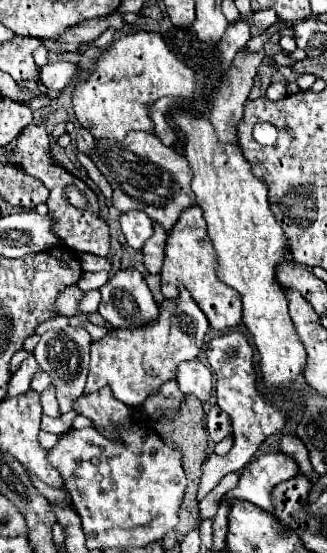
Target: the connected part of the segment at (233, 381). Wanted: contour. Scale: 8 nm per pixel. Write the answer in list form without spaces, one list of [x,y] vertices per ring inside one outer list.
[[[241,332],[219,334],[207,342],[205,354],[207,354],[207,360],[211,364],[215,376],[217,376],[217,380],[215,380],[217,404],[231,418],[233,448],[227,456],[218,456],[213,452],[204,462],[201,482],[199,482],[199,490],[197,490],[197,500],[207,496],[225,474],[229,474],[233,470],[241,470],[251,460],[251,456],[257,452],[261,442],[265,442],[271,434],[281,432],[281,428],[287,422],[287,416],[277,406],[273,406],[269,400],[265,400],[263,394],[255,386],[257,372],[253,368],[253,348],[251,348],[245,334],[241,334]]]

